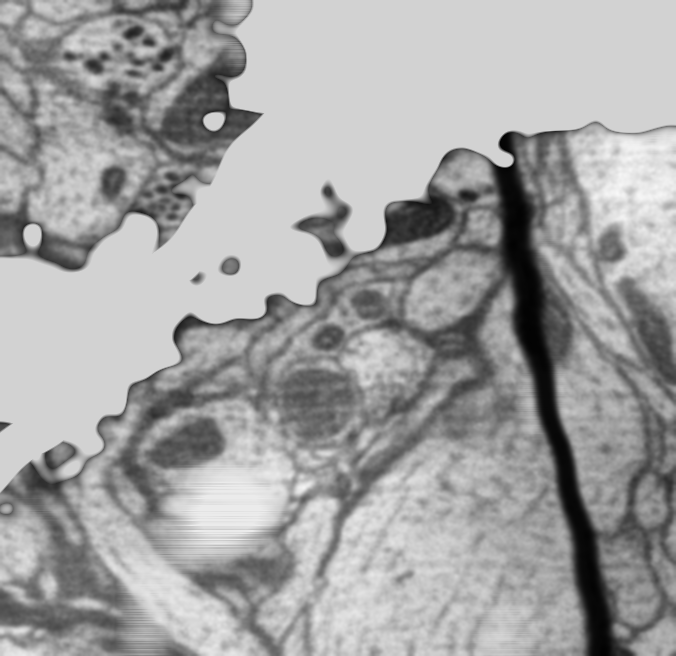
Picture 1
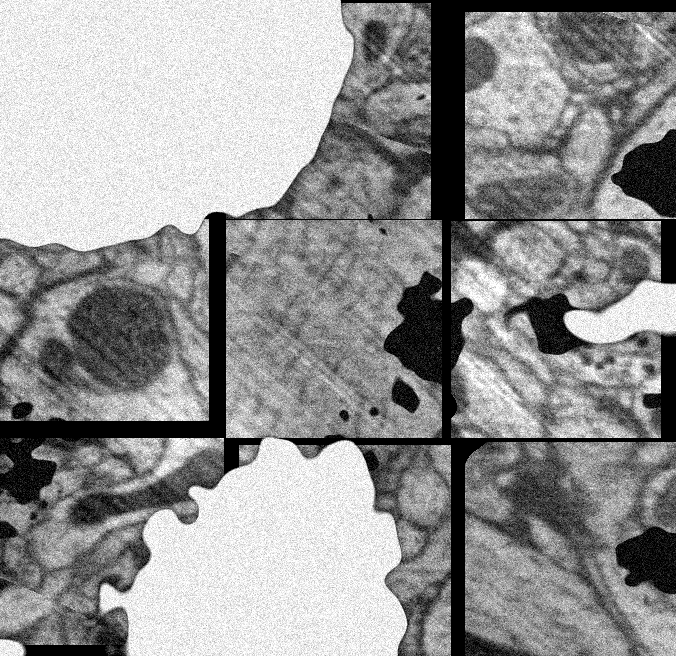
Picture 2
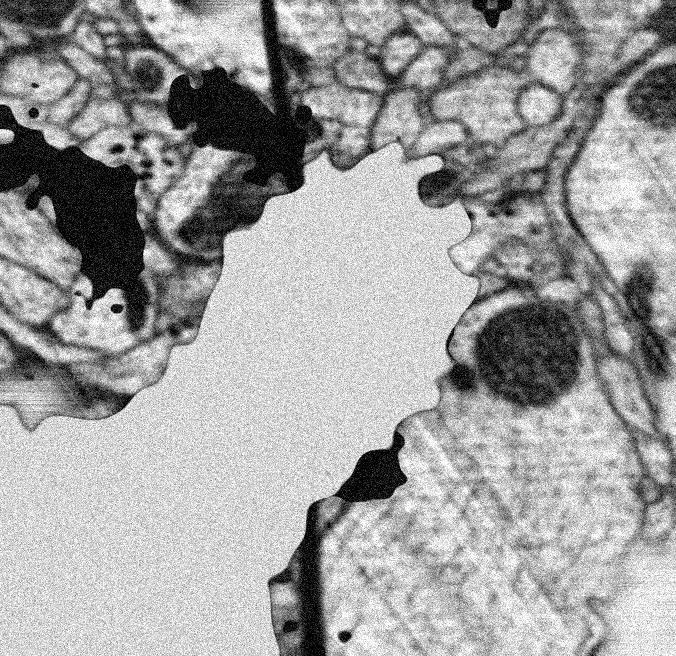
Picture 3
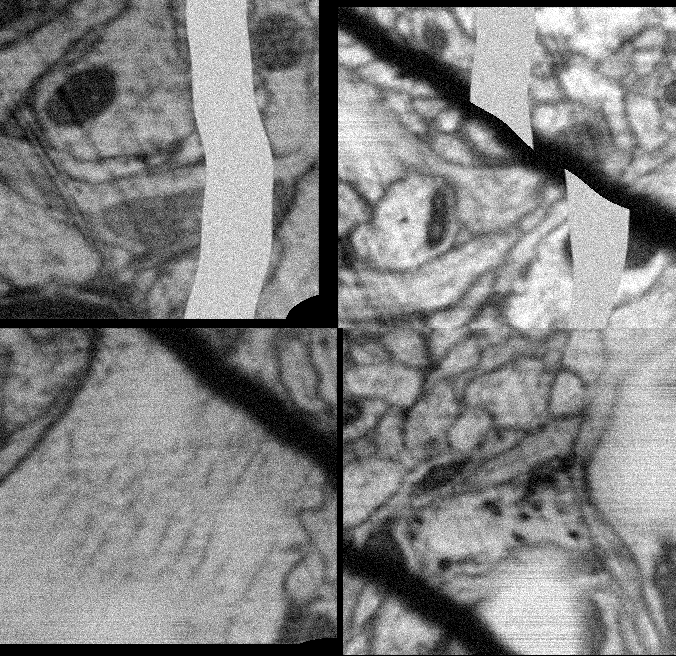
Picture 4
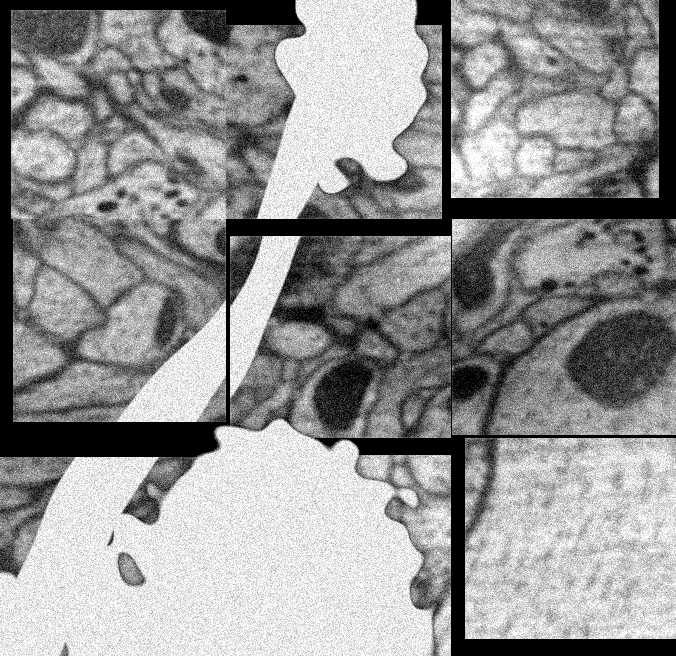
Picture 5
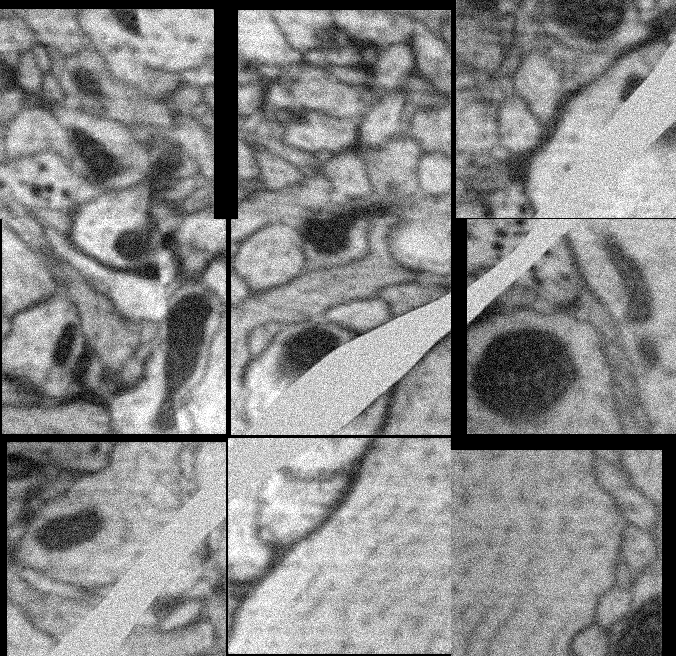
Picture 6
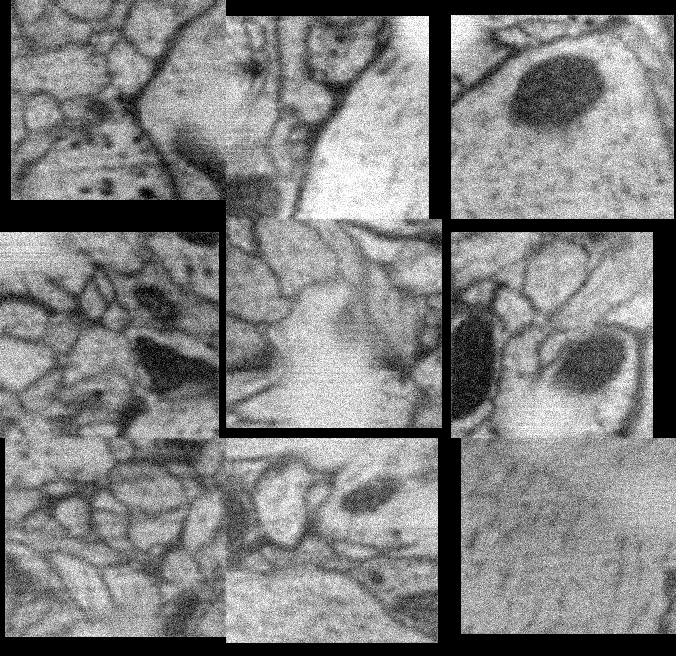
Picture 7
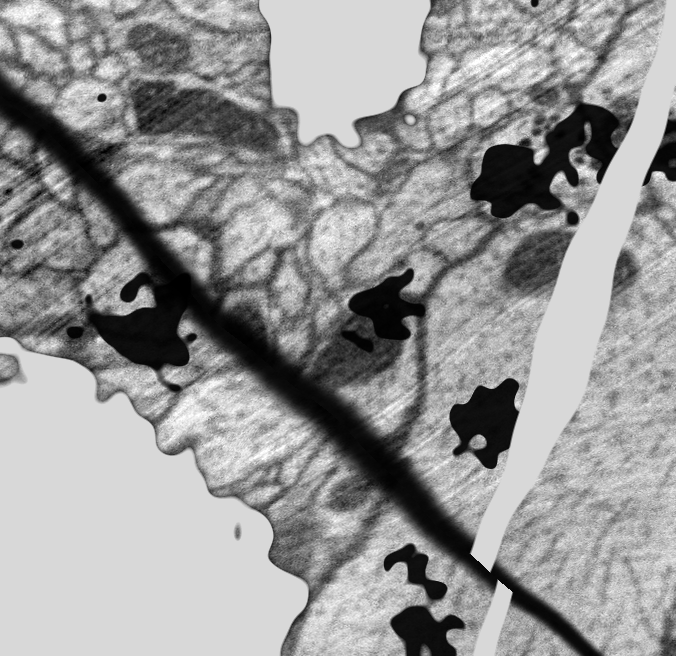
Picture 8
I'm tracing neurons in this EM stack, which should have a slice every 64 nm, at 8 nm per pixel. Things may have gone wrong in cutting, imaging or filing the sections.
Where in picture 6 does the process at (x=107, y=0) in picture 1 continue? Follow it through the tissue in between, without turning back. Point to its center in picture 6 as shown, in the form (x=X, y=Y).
(x=37, y=129)

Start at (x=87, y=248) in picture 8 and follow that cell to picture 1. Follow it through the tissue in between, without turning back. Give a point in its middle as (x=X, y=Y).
(x=3, y=181)

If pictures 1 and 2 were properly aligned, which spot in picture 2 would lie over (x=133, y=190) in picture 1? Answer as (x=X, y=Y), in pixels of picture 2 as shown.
(x=395, y=41)

